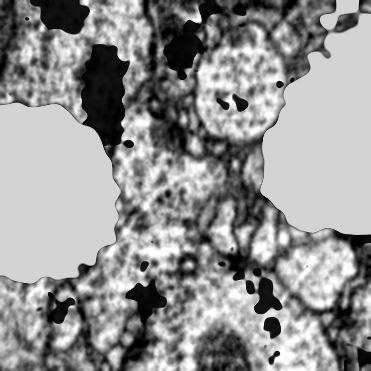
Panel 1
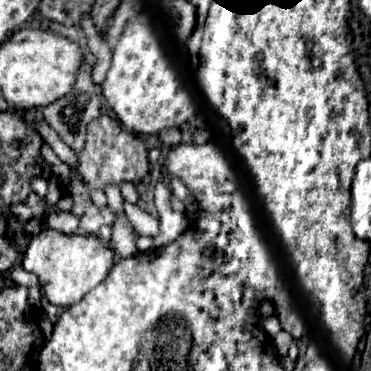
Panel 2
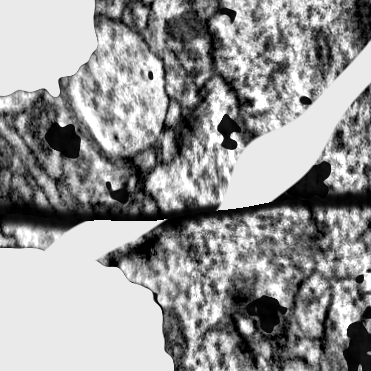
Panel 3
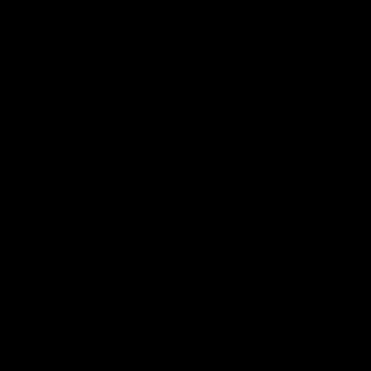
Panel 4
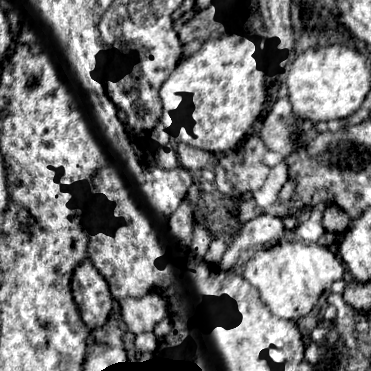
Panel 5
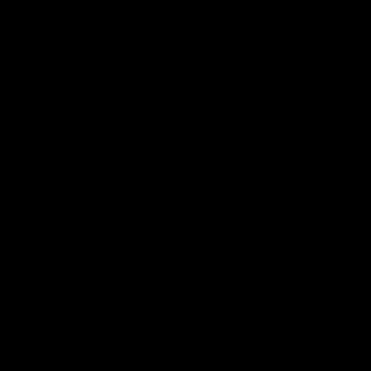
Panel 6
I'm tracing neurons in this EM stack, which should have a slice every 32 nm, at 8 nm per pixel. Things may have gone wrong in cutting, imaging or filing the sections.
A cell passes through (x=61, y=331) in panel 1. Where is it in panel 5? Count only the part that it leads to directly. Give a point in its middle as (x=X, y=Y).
(x=89, y=289)

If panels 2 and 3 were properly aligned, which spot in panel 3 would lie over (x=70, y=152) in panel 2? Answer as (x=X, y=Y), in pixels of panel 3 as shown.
(x=44, y=173)

